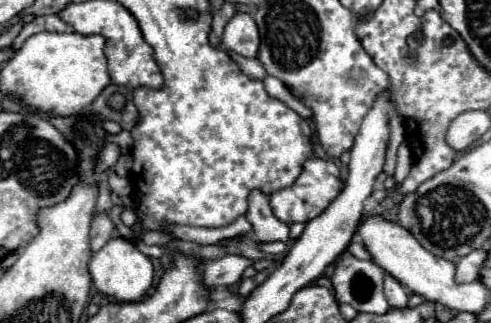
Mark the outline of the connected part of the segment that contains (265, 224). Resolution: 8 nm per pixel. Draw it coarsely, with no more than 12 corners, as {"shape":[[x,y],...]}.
{"shape":[[251,190],[245,218],[259,242],[289,240],[267,194]]}

